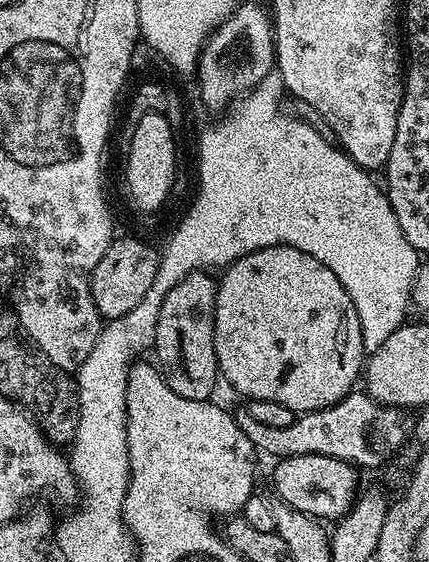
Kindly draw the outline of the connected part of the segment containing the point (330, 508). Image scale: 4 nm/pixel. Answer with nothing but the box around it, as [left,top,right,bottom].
[273,456,359,520]

